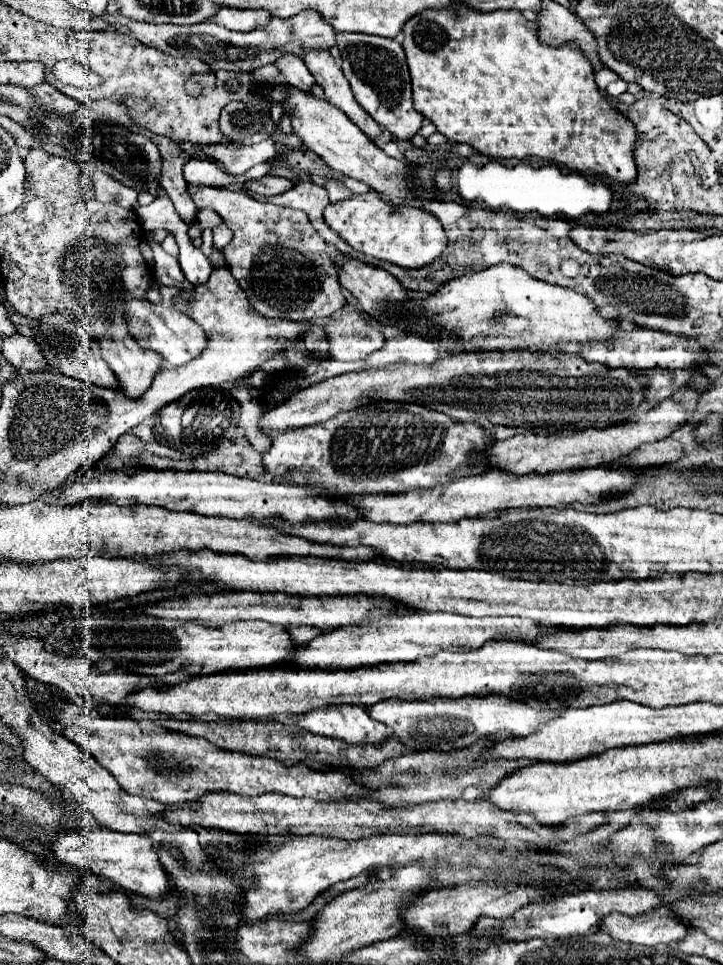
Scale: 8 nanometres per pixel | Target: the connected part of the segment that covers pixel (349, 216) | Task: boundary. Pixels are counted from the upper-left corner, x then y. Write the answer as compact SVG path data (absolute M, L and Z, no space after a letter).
M377 193L357 195L331 203L325 207L323 219L355 251L407 269L419 269L433 263L447 245L445 229L433 213L411 205L393 205L383 201Z

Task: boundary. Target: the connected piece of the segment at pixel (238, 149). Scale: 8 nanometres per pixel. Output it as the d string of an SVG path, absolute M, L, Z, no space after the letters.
M263 141L253 145L213 143L213 145L199 145L197 149L203 151L207 157L217 159L219 167L229 175L243 175L253 165L269 161L277 155L277 149L269 149L269 147L263 149Z

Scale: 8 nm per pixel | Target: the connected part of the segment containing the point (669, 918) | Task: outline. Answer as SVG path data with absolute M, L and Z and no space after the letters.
M655 909L643 915L623 915L623 913L611 913L609 917L603 919L603 923L599 925L601 933L611 935L611 939L615 941L623 941L623 943L639 943L639 945L661 945L661 943L675 943L681 941L687 933L685 925L667 909Z

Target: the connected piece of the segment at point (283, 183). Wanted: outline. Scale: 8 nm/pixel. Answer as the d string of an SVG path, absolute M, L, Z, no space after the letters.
M265 175L261 179L255 181L247 181L245 187L249 187L251 191L263 195L263 197L273 197L273 195L281 195L285 191L289 191L295 183L287 177L277 177L277 175Z

